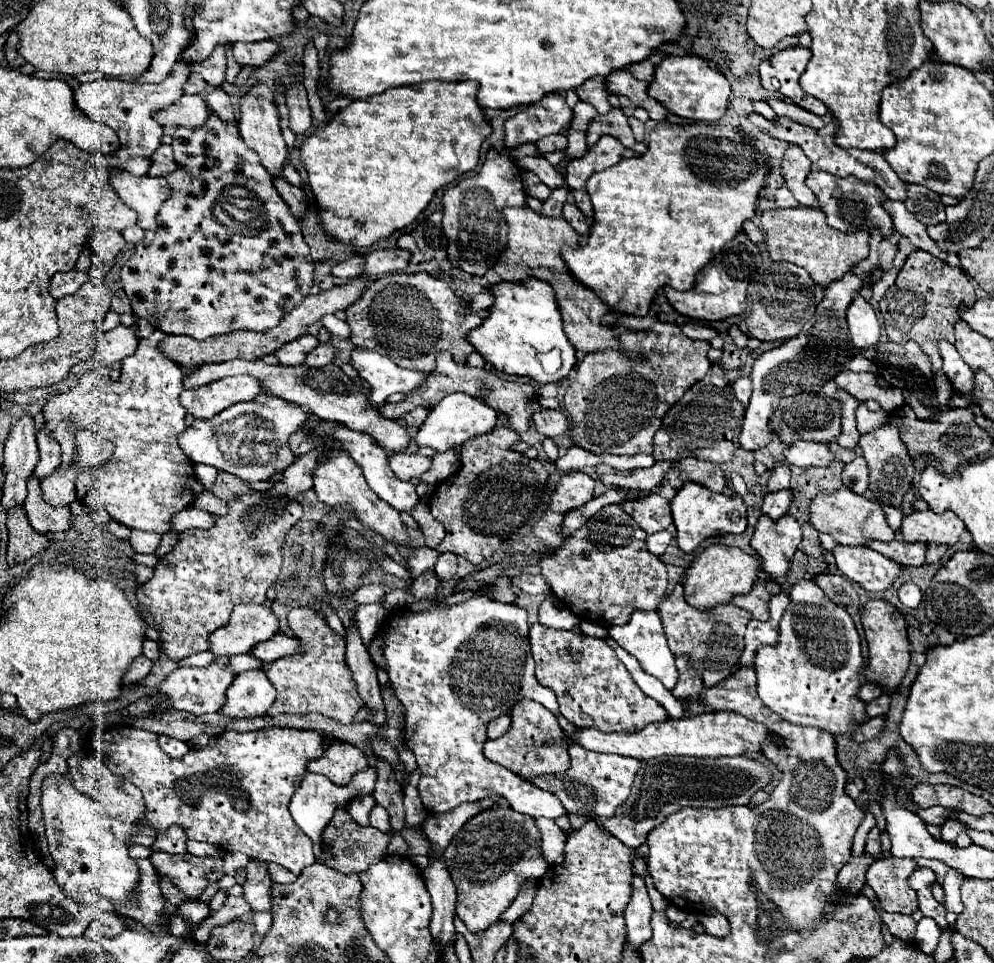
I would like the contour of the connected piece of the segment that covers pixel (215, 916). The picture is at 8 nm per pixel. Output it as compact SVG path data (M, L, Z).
M227 897L225 907L219 909L219 911L215 911L215 913L211 913L211 915L201 923L201 927L195 931L195 939L201 941L201 943L205 943L207 937L209 937L211 927L215 927L215 925L219 925L219 923L227 923L227 921L231 921L231 919L239 919L239 917L243 917L243 915L249 913L249 911L251 911L251 907L245 903L245 897Z

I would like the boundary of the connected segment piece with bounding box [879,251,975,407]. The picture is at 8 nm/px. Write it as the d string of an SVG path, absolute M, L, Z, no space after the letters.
M913 251L903 269L897 273L895 285L889 289L889 293L879 301L879 311L883 315L885 331L891 341L905 343L915 341L925 355L929 355L935 375L935 391L939 403L945 407L951 399L951 383L947 381L947 375L943 373L941 355L939 355L939 341L955 343L953 325L959 321L959 305L969 307L975 303L975 289L971 281L965 277L965 273L959 267L951 267L943 263L941 259L933 257L925 251Z

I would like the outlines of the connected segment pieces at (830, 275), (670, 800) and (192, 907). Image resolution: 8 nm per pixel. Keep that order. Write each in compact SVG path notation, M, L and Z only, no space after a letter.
M797 207L797 209L771 209L761 215L761 227L765 227L765 245L771 261L789 261L803 267L811 279L827 287L829 283L841 279L853 265L869 253L869 233L841 233L825 223L821 209Z
M657 757L655 761L641 761L639 773L635 775L633 791L627 801L615 811L613 817L595 819L603 825L607 833L623 841L627 847L637 849L645 843L647 833L667 819L667 815L677 813L683 807L727 807L727 805L749 805L749 799L773 781L775 767L771 763L757 761L753 757Z
M189 899L189 901L185 901L183 905L179 905L179 911L177 911L177 915L187 917L193 925L197 925L197 923L199 923L201 919L205 919L209 913L211 913L211 911L209 911L205 905L201 905L199 901L195 901L195 899Z

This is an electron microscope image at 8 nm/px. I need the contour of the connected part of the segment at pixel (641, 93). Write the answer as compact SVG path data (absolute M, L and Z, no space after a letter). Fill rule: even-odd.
M627 69L611 71L605 83L607 83L607 93L627 97L633 105L643 107L653 121L663 121L669 115L669 111L661 103L657 105L657 101L647 95L647 83L635 79Z

